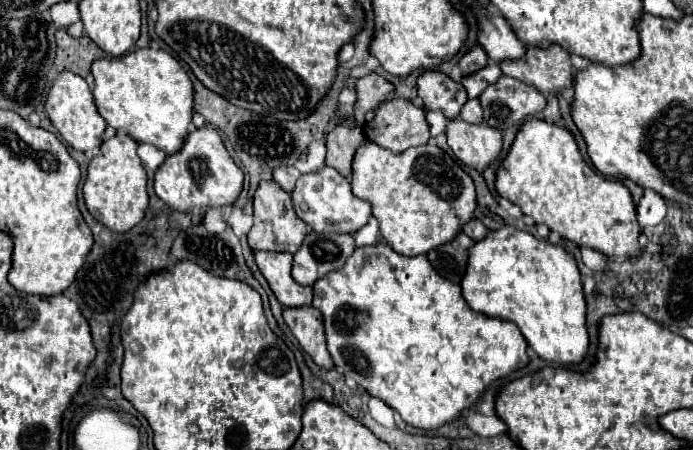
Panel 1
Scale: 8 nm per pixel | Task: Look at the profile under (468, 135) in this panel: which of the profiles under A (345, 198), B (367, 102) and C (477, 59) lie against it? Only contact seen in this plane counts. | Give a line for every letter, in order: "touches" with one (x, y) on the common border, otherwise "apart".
A: apart
B: apart
C: apart

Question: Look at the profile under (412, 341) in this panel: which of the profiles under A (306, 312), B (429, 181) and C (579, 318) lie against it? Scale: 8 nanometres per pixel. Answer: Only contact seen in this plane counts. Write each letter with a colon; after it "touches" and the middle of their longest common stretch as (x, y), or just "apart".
A: touches (325, 335)
B: touches (402, 253)
C: touches (493, 317)

